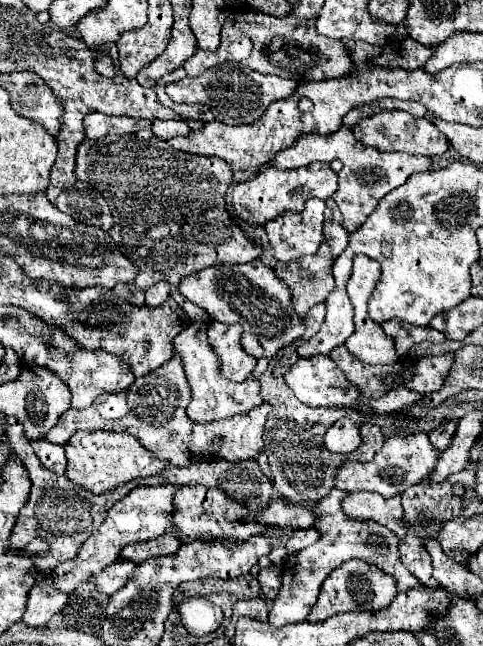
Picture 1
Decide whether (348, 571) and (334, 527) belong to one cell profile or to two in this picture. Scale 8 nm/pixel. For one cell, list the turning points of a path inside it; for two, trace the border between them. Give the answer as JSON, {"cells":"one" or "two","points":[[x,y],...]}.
{"cells":"two","points":[[318,597],[326,577],[344,562],[354,559],[362,560],[388,573]]}

